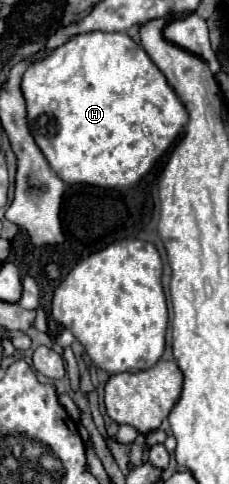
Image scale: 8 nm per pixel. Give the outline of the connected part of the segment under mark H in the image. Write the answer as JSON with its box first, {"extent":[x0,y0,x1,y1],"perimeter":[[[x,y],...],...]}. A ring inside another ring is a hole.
{"extent":[23,31,187,189],"perimeter":[[[91,31],[91,33],[71,37],[65,45],[55,49],[49,57],[27,67],[27,71],[23,73],[23,95],[27,101],[27,121],[29,121],[31,135],[35,137],[43,155],[47,157],[51,169],[67,183],[87,183],[87,185],[95,185],[95,187],[103,187],[103,189],[131,187],[149,173],[149,169],[175,143],[175,139],[181,135],[183,127],[187,125],[187,109],[183,107],[183,103],[179,103],[179,97],[175,95],[175,91],[171,91],[171,85],[167,83],[165,75],[159,71],[159,67],[155,67],[155,63],[149,59],[145,49],[139,43],[135,43],[127,33]]]}

